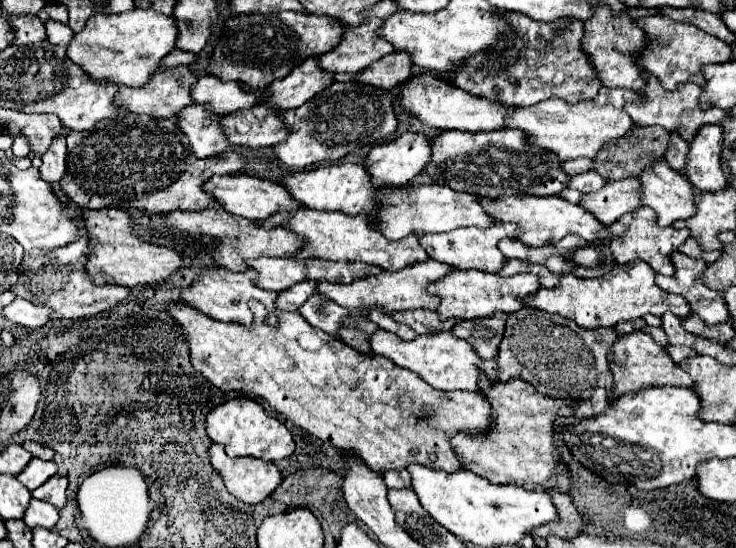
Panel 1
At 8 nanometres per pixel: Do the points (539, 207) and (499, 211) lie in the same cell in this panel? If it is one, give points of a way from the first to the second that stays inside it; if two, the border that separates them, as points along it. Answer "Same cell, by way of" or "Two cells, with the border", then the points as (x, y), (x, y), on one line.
Same cell, by way of (519, 212)

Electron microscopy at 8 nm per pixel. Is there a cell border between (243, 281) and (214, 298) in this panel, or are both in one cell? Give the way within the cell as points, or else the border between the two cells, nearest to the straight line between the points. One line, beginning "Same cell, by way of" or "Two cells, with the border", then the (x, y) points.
Same cell, by way of (231, 294)

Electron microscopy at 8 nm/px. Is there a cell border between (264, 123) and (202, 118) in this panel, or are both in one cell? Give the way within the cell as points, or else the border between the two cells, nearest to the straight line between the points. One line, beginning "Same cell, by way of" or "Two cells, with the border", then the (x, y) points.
Two cells, with the border (221, 117), (220, 123), (221, 126), (224, 128), (225, 136), (229, 141), (230, 150)

